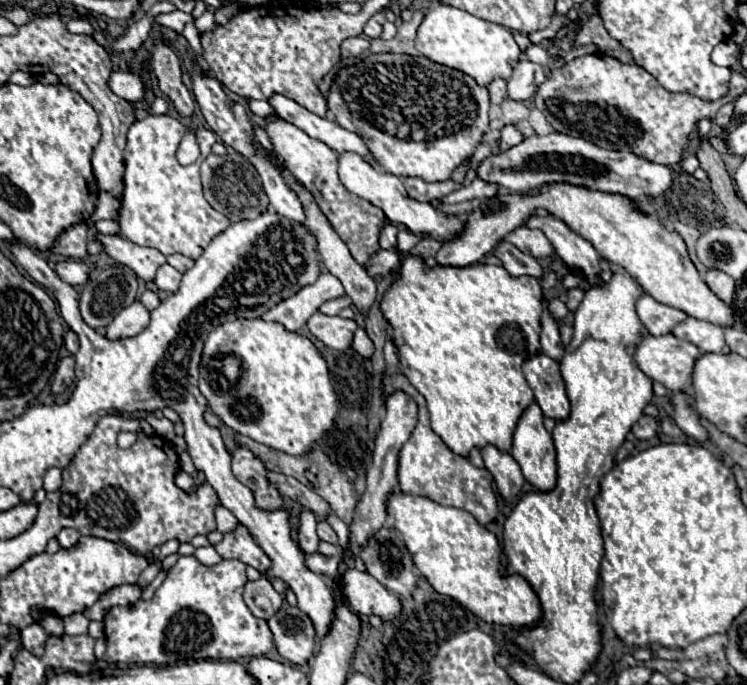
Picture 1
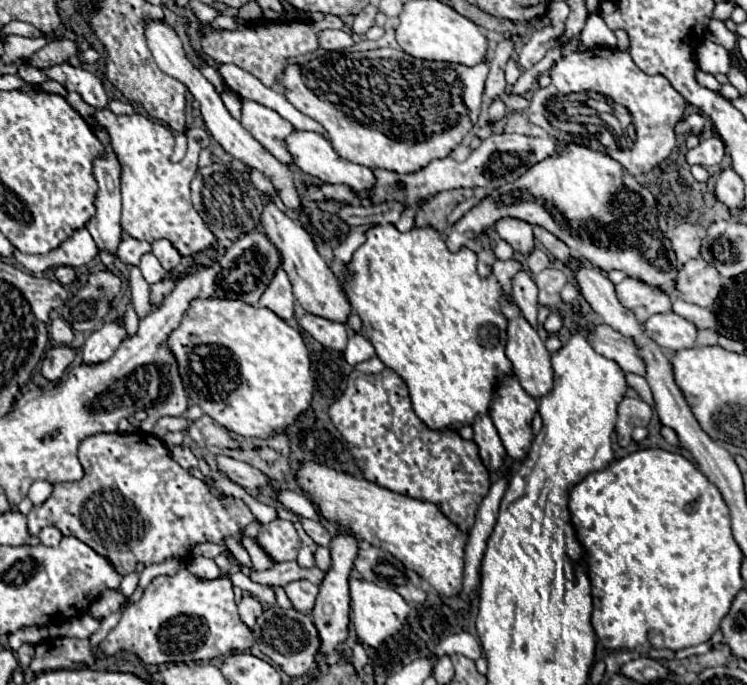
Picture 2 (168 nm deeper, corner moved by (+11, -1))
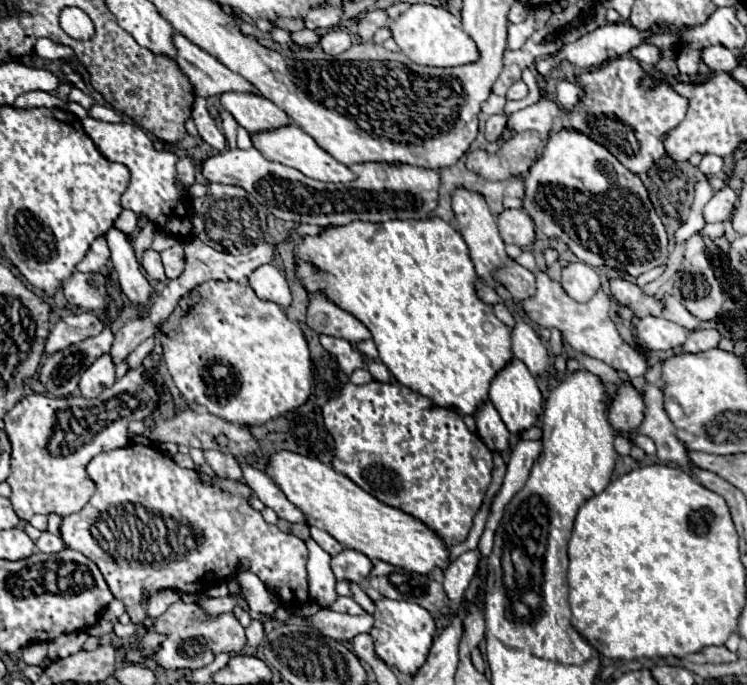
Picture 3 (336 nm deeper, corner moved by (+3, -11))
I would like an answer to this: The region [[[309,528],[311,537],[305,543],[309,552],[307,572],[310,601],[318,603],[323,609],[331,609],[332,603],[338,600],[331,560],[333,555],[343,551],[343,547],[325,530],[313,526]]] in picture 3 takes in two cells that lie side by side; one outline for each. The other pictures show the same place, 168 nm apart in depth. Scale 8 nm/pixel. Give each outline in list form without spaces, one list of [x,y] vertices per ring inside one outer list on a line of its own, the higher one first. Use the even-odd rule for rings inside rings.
[[[310,526],[309,528],[312,539],[314,539],[314,541],[324,549],[324,551],[327,551],[328,554],[331,556],[338,555],[338,553],[343,551],[342,545],[340,545],[340,543],[338,543],[330,533],[327,533],[323,529],[318,529],[318,527]]]
[[[308,537],[305,543],[309,552],[307,572],[310,601],[318,603],[323,609],[331,609],[332,603],[338,600],[337,581],[331,568],[332,556],[312,537]]]

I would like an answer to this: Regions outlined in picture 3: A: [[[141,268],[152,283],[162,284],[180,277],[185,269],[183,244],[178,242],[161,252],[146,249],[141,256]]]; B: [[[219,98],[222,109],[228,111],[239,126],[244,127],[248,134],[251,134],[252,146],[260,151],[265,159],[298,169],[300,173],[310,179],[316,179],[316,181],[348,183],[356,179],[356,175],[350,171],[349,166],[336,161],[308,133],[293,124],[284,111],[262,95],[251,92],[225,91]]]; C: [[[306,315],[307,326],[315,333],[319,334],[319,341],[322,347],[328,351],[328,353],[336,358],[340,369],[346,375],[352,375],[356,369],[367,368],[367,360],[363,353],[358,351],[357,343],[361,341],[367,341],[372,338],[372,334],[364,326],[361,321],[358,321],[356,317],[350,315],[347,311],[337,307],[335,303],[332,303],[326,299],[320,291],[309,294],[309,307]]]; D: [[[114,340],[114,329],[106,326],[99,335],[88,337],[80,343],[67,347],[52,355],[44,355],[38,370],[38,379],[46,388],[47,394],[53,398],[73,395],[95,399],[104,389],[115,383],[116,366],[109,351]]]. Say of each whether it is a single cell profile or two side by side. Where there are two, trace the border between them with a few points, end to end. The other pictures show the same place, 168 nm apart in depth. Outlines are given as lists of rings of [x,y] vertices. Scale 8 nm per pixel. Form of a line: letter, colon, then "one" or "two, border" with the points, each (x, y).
A: two, border (159, 252), (163, 266), (167, 279)
B: two, border (291, 123), (273, 127), (270, 130), (254, 131), (251, 134)
C: two, border (319, 334), (323, 333), (344, 338), (355, 345)
D: two, border (108, 353), (102, 354), (81, 375), (77, 393)

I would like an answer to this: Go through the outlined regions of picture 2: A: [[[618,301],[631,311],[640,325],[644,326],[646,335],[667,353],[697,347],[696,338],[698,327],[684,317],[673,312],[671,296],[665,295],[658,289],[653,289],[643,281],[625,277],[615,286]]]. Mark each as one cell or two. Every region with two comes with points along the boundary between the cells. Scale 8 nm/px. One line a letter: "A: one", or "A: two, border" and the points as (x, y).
A: two, border (672, 312), (652, 315), (643, 325)

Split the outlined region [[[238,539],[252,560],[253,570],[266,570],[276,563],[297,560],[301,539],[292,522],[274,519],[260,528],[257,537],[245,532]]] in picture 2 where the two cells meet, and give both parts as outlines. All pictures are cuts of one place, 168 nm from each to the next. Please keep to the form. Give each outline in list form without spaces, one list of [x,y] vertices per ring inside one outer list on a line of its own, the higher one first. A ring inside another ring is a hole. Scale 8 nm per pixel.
[[[276,518],[260,528],[257,538],[277,563],[297,560],[301,539],[292,522]]]
[[[245,532],[240,533],[238,539],[252,560],[253,570],[266,570],[274,567],[277,561],[272,559],[271,554],[264,550],[257,537],[250,537]]]

